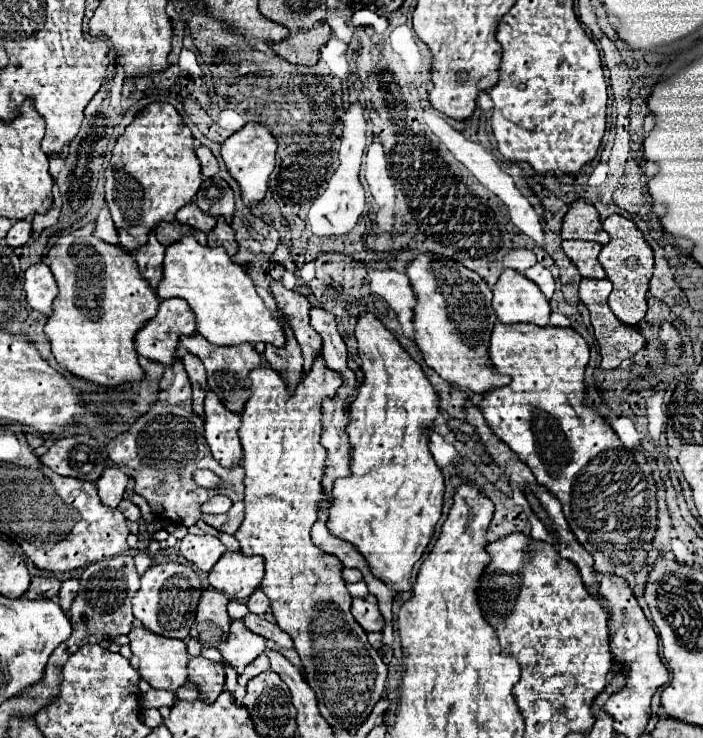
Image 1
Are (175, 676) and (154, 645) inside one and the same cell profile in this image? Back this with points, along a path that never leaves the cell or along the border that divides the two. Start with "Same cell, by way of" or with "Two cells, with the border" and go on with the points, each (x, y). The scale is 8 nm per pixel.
Same cell, by way of (175, 673)

